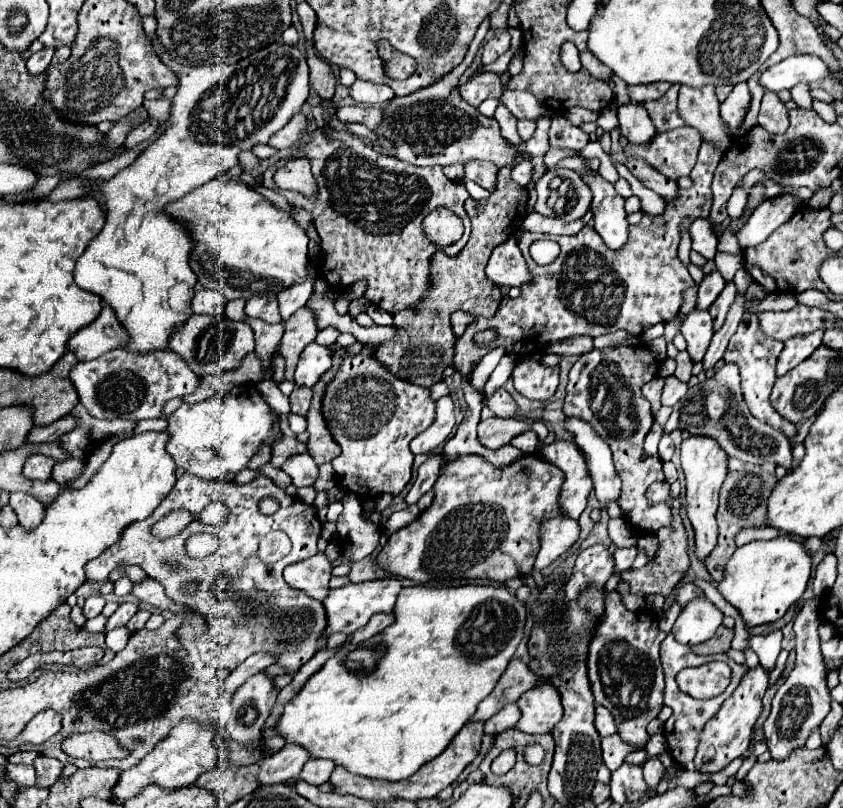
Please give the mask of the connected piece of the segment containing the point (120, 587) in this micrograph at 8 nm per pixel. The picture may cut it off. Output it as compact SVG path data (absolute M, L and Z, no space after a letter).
M119 567L119 570L123 571L124 574L116 582L116 588L114 588L114 594L116 596L128 596L130 592L132 592L132 582L130 582L130 578L126 578L126 569L125 567Z

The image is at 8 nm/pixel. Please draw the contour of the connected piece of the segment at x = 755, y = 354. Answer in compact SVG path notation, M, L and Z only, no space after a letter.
M744 316L738 330L730 338L730 344L724 352L724 362L734 362L740 368L740 386L742 386L742 394L744 394L750 414L754 414L758 420L782 430L788 438L792 438L796 434L796 426L790 424L788 420L782 420L782 416L778 416L778 412L774 412L774 408L770 406L770 400L768 400L772 384L776 382L774 368L776 368L776 360L778 360L778 354L782 352L782 348L784 348L784 344L780 340L770 338L760 330L756 316Z

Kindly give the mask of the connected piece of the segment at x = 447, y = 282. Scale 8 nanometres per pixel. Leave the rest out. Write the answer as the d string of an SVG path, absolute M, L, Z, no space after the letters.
M518 162L500 168L498 188L494 190L494 194L482 200L466 200L464 208L468 214L472 214L472 236L468 244L456 258L448 258L444 252L434 254L434 284L430 288L430 296L426 296L422 306L414 308L414 312L406 310L394 314L394 328L398 330L398 334L394 336L394 340L384 340L380 346L374 348L376 360L380 360L398 378L426 388L440 382L444 378L444 368L452 366L454 358L454 334L450 328L450 314L462 310L474 316L488 318L494 316L498 310L502 294L500 288L486 278L484 268L492 250L514 236L514 232L528 216L528 192L526 188L514 184L510 176L516 164Z

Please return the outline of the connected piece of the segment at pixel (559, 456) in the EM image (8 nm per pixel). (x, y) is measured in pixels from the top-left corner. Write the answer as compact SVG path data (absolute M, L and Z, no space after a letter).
M568 440L568 442L552 442L550 446L544 446L540 456L548 464L564 472L564 484L560 488L560 498L558 498L560 512L566 518L578 520L578 516L586 508L588 494L592 490L590 478L586 476L586 462L582 460L582 452L578 452L572 440Z

